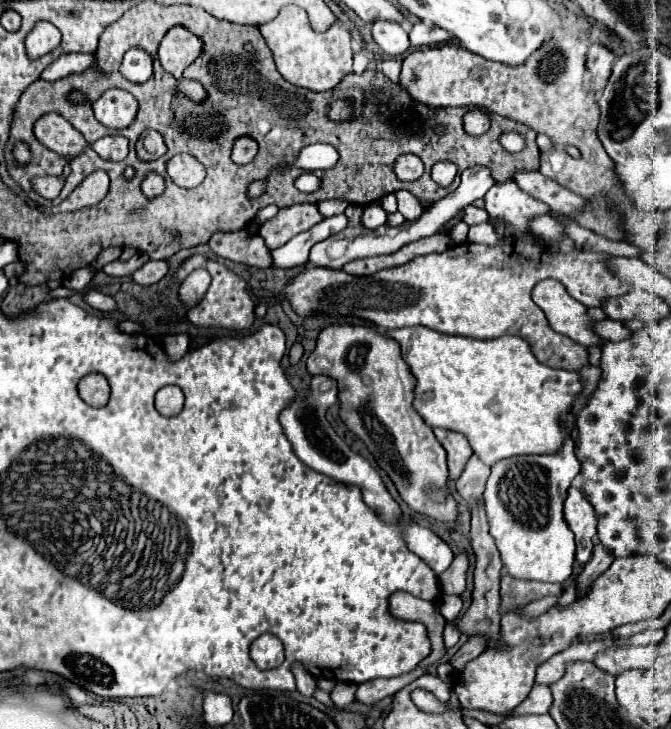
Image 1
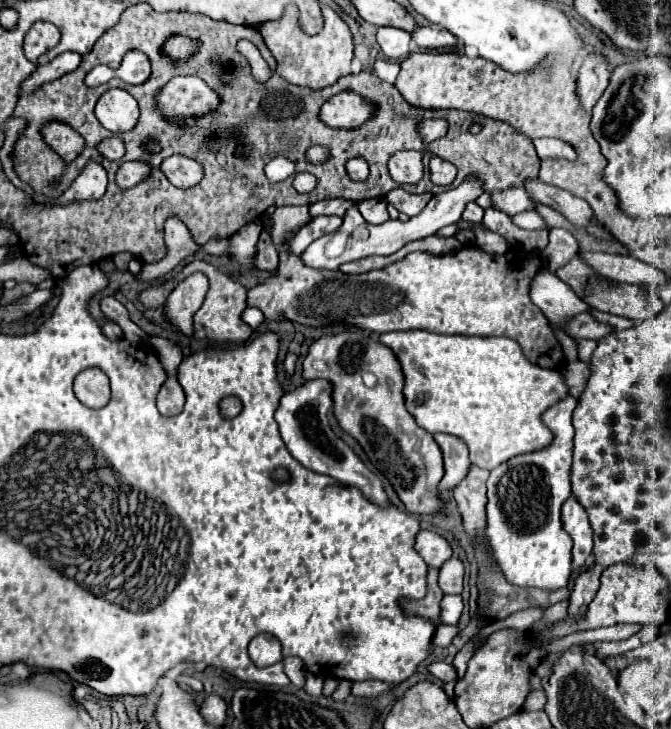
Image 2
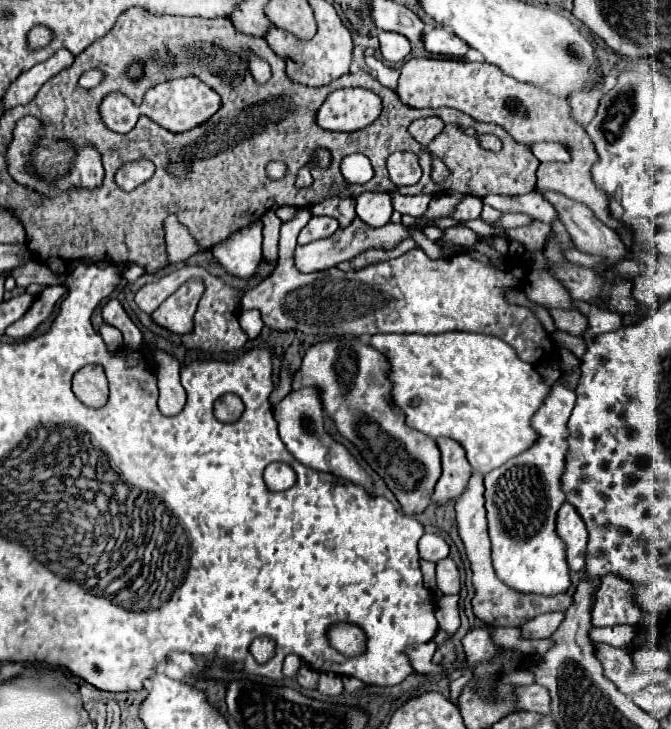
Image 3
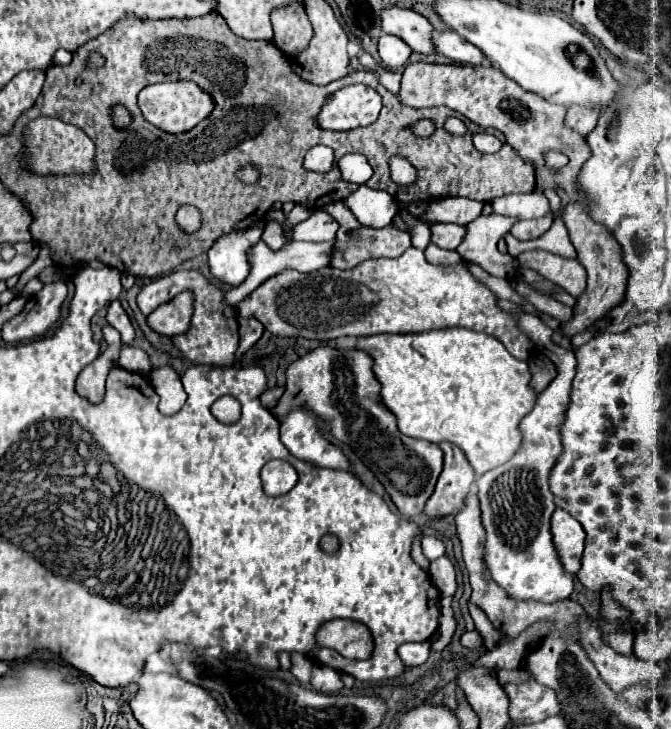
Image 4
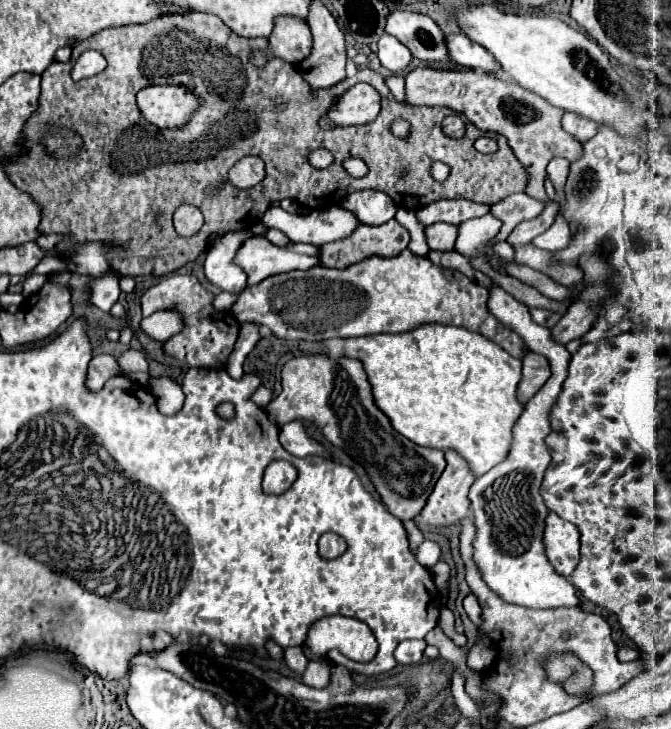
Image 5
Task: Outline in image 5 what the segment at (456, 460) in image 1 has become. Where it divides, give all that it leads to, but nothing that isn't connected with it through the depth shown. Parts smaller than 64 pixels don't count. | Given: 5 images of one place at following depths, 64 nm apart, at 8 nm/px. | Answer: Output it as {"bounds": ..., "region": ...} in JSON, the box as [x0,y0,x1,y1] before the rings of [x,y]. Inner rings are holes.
{"bounds":[416,450,476,526],"region":[[[446,450],[446,468],[440,480],[434,486],[426,506],[416,516],[420,524],[446,526],[458,524],[464,516],[468,516],[468,490],[476,476],[470,472],[468,462],[454,450]]]}

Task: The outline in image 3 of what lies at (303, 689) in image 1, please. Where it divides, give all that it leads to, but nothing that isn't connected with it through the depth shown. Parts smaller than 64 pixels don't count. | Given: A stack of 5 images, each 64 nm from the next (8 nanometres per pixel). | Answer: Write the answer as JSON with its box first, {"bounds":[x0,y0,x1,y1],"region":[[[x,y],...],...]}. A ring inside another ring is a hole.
{"bounds":[284,656,302,680],"region":[[[288,656],[288,658],[284,660],[284,676],[296,680],[296,672],[298,672],[300,664],[302,664],[302,660],[300,660],[298,656]]]}

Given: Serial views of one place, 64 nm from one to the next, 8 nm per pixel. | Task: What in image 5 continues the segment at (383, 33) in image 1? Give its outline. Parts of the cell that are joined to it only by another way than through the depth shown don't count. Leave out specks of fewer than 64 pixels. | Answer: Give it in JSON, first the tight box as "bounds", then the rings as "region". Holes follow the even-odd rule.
{"bounds":[378,34,412,74],"region":[[[384,34],[378,42],[378,58],[380,58],[384,68],[398,74],[398,72],[408,68],[410,60],[412,60],[412,54],[400,40],[396,40],[390,34]]]}

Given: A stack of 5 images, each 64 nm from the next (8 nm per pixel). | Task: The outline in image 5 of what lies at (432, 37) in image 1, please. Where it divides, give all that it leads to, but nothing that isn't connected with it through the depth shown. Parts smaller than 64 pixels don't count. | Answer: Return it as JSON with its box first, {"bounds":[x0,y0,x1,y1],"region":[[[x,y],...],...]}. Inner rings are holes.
{"bounds":[444,34,500,72],"region":[[[448,34],[444,36],[444,40],[448,40],[448,54],[450,58],[466,68],[472,70],[480,70],[480,72],[498,72],[500,68],[496,66],[492,54],[482,48],[480,44],[468,40],[462,34]]]}

